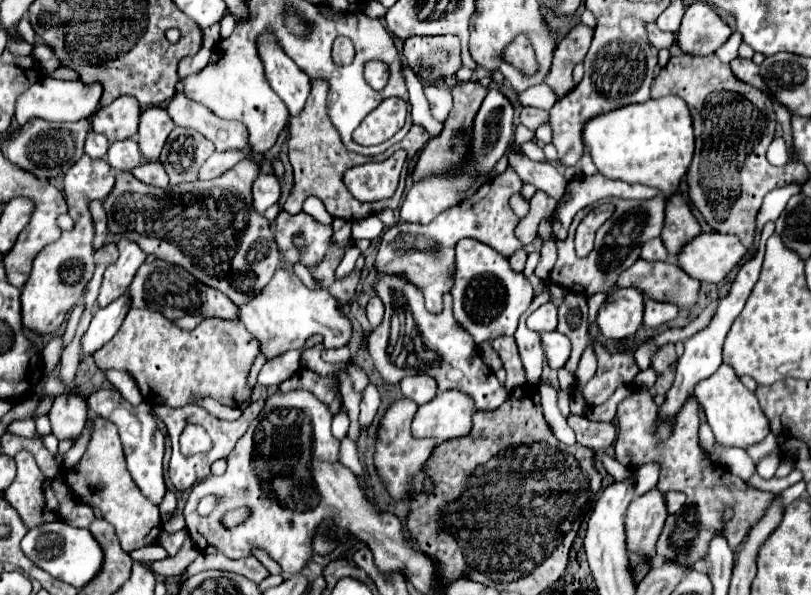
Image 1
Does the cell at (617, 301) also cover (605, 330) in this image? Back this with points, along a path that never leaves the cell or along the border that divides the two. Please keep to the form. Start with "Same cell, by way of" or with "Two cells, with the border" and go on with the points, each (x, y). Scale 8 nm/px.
Same cell, by way of (620, 318)

